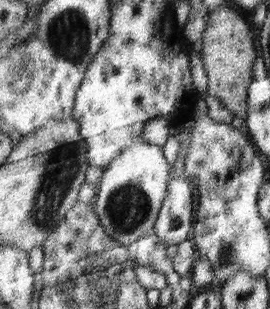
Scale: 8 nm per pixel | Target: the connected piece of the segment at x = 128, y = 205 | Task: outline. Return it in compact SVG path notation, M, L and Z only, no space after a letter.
M143 139L124 147L123 154L102 172L94 209L106 232L125 247L154 231L163 203L170 189L171 165L167 163L163 149Z

